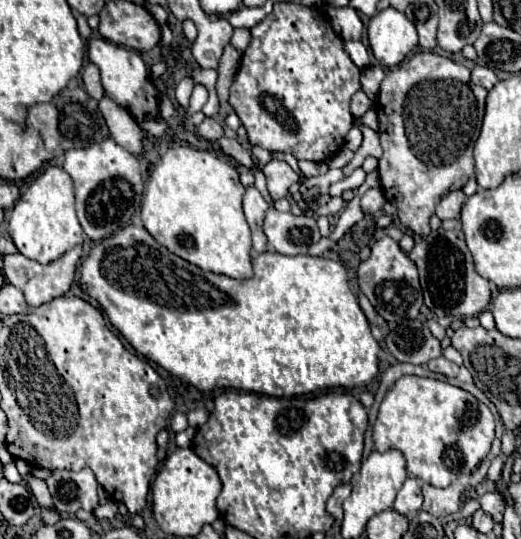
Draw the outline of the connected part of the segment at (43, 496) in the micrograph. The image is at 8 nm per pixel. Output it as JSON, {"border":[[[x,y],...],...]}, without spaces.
{"border":[[[27,474],[27,482],[29,482],[31,492],[35,494],[39,506],[41,506],[41,508],[51,508],[51,506],[53,506],[53,500],[51,500],[51,494],[49,494],[49,490],[47,490],[45,480],[41,480],[41,478],[33,476],[33,474]]]}

